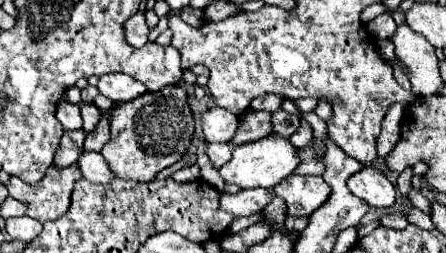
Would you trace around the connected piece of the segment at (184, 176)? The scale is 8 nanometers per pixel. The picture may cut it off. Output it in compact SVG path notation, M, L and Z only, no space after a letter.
M194 164L184 169L178 170L172 176L172 179L178 182L190 182L200 178L200 169L198 165Z

